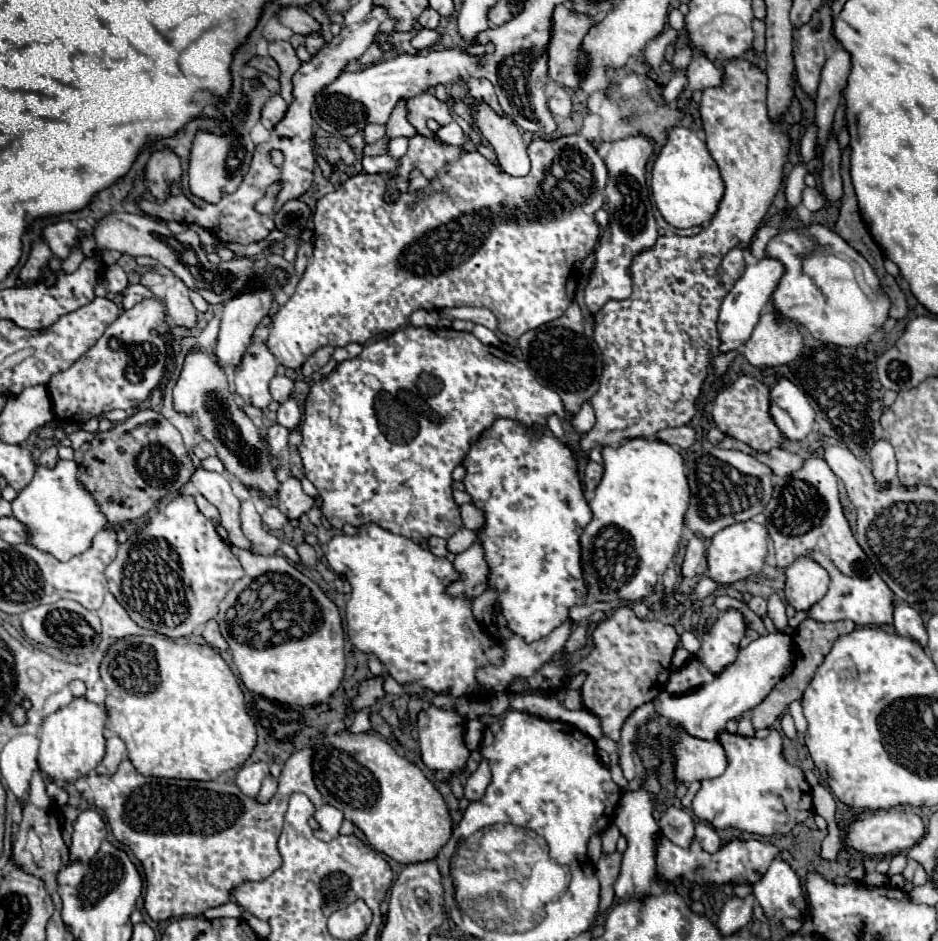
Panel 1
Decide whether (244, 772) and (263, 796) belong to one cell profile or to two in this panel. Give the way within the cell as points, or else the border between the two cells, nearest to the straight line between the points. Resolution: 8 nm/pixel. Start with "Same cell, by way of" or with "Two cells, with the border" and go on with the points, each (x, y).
Two cells, with the border (256, 799), (256, 796), (260, 791), (262, 782), (264, 781), (264, 778), (267, 775), (271, 774)

